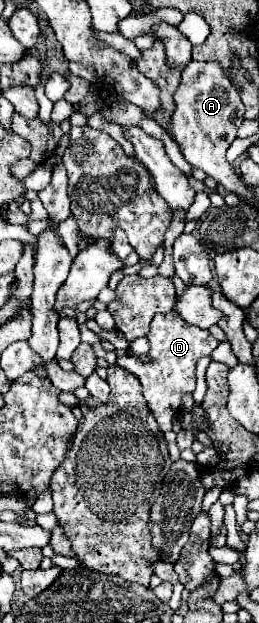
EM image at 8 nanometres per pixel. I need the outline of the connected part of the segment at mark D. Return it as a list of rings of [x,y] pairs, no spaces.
[[[175,312],[157,314],[151,322],[151,330],[149,330],[147,338],[151,344],[149,354],[153,356],[155,362],[143,364],[133,356],[117,356],[117,366],[129,370],[131,374],[135,374],[139,378],[139,382],[143,386],[143,396],[145,396],[153,416],[157,418],[159,428],[163,432],[169,432],[173,426],[171,422],[181,406],[183,394],[193,394],[193,390],[195,390],[195,362],[201,356],[211,354],[219,346],[219,340],[215,340],[209,334],[209,330],[201,330],[201,328],[187,324]]]

